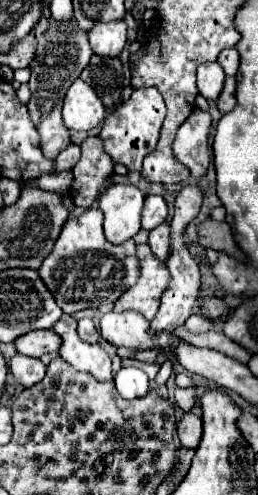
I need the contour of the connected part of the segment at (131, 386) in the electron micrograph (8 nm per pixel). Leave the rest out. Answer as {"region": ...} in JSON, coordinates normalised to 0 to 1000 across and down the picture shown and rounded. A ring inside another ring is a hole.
{"region":[[[477,739],[446,756],[446,780],[453,780],[453,792],[469,800],[484,800],[484,808],[523,808],[523,804],[570,800],[570,792],[578,792],[578,764],[539,743]]]}

